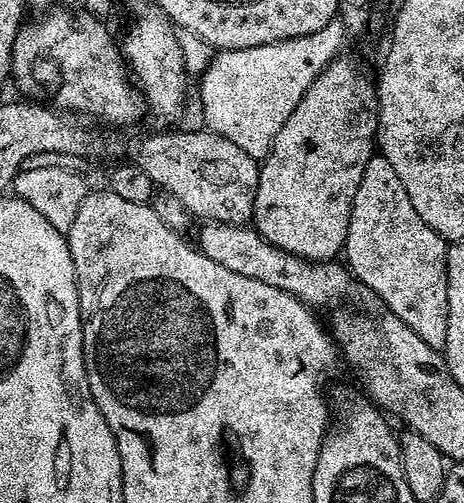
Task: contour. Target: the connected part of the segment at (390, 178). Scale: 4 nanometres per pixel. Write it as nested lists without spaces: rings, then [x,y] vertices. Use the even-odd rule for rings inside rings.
[[[381,153],[373,155],[368,169],[364,169],[360,189],[356,189],[345,262],[354,278],[377,293],[420,341],[439,349],[445,348],[448,337],[447,246],[447,240],[440,238],[412,209],[412,201],[408,201],[408,192],[392,164]]]

